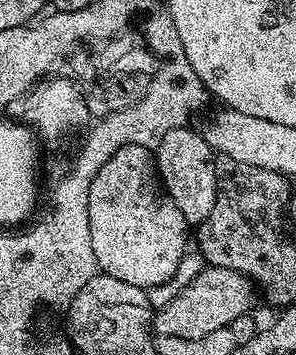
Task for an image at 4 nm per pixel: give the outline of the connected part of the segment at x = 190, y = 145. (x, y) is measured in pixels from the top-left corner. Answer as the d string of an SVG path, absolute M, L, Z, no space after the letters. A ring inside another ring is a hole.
M189 127L168 130L168 134L161 136L153 157L158 169L158 179L166 189L166 195L172 198L172 202L176 202L176 210L184 214L187 225L197 226L204 222L204 218L208 218L216 202L216 174L214 173L216 153L208 146L201 131L194 129L193 132Z

